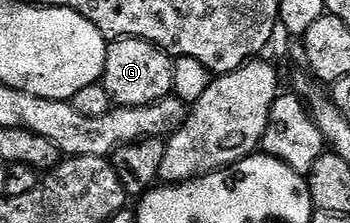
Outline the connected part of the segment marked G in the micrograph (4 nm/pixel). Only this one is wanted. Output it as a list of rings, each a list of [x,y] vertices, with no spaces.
[[[114,39],[108,44],[103,86],[118,107],[142,107],[173,95],[173,59],[145,39]]]

